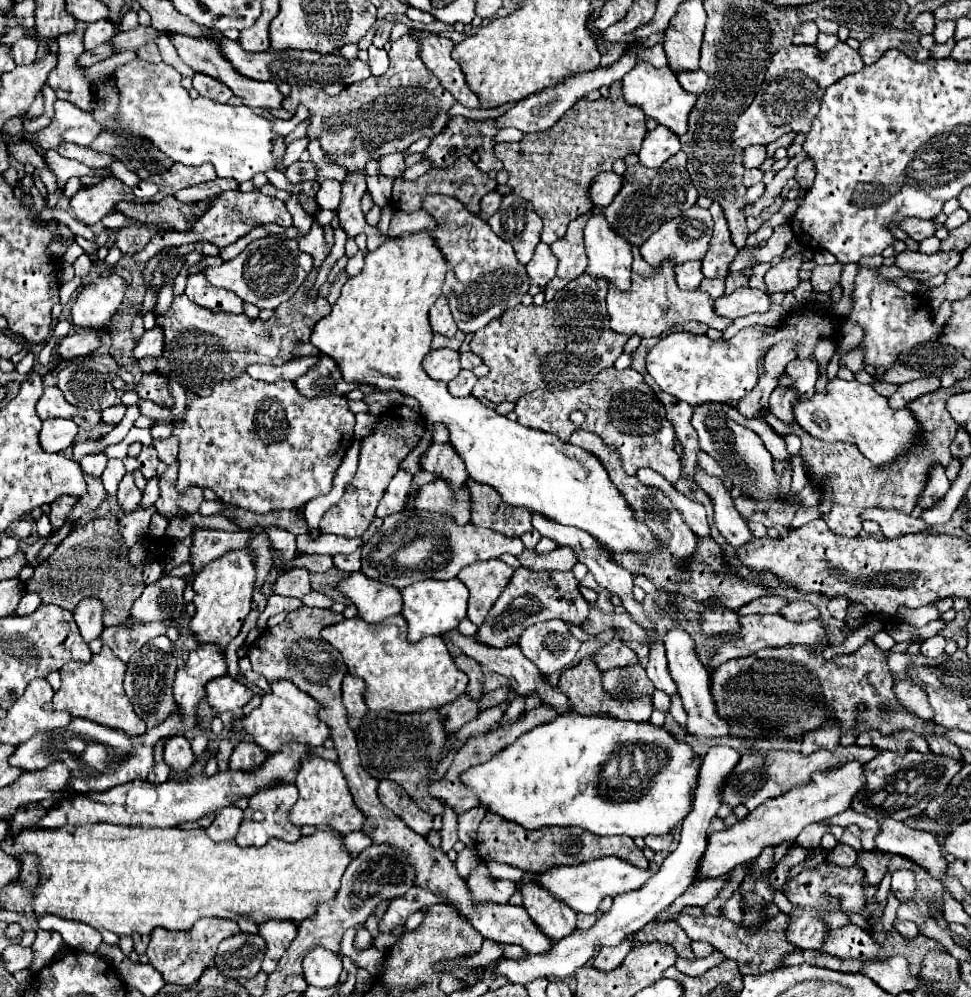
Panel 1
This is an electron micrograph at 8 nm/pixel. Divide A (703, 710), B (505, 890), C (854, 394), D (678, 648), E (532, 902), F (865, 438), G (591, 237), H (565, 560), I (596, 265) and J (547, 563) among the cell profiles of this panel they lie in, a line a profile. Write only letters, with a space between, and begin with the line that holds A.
A D
B
C F
E
G I
H J

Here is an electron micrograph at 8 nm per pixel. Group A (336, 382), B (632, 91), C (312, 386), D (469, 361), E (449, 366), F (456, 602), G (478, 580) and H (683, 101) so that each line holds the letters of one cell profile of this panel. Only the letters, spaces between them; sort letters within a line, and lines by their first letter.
A C
B H
D
E
F
G

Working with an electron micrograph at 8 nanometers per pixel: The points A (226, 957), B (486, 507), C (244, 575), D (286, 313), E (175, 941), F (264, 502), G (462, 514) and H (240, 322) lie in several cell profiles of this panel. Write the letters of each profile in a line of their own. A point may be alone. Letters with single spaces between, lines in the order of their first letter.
A
B
C
D H
E
F
G

